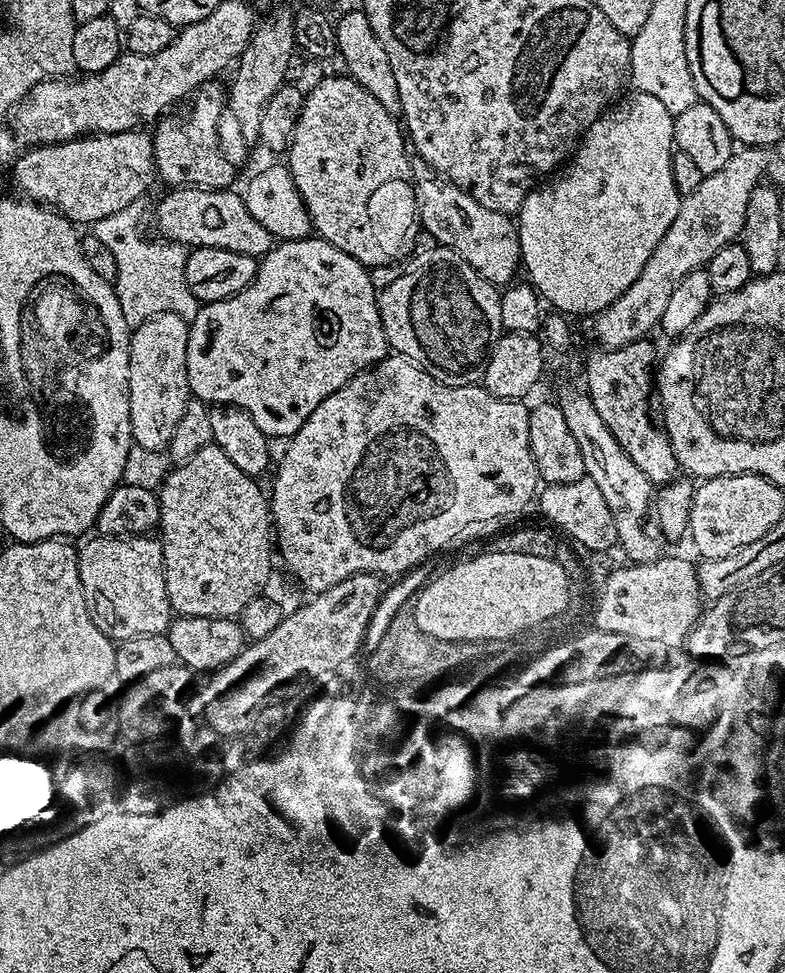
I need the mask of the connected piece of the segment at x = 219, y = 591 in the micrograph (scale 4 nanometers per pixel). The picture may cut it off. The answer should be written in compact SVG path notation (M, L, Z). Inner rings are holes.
M214 443L202 446L202 450L198 450L198 454L194 454L184 464L175 465L175 467L173 467L165 477L164 483L161 484L158 489L158 495L160 498L160 527L158 529L158 539L160 541L160 547L164 549L164 577L166 578L166 594L168 595L168 601L170 602L173 613L179 614L181 616L226 616L229 618L236 618L239 617L240 612L245 606L247 606L247 604L251 603L253 599L259 597L261 593L265 591L263 588L267 586L268 575L270 575L272 572L272 556L274 560L274 528L270 523L269 497L266 495L265 489L263 492L263 490L260 489L256 483L257 481L253 479L253 477L246 475L237 466L234 466L234 464L230 462L228 458L226 458L226 454L223 453L222 449L220 449L219 446Z

